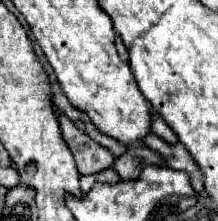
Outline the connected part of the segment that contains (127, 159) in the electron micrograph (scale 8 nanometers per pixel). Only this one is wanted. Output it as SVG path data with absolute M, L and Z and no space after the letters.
M137 146L137 148L129 148L125 154L121 154L113 162L113 168L121 176L121 180L131 180L131 178L137 178L141 174L141 170L149 164L161 166L165 162L157 152L149 150L147 146Z

